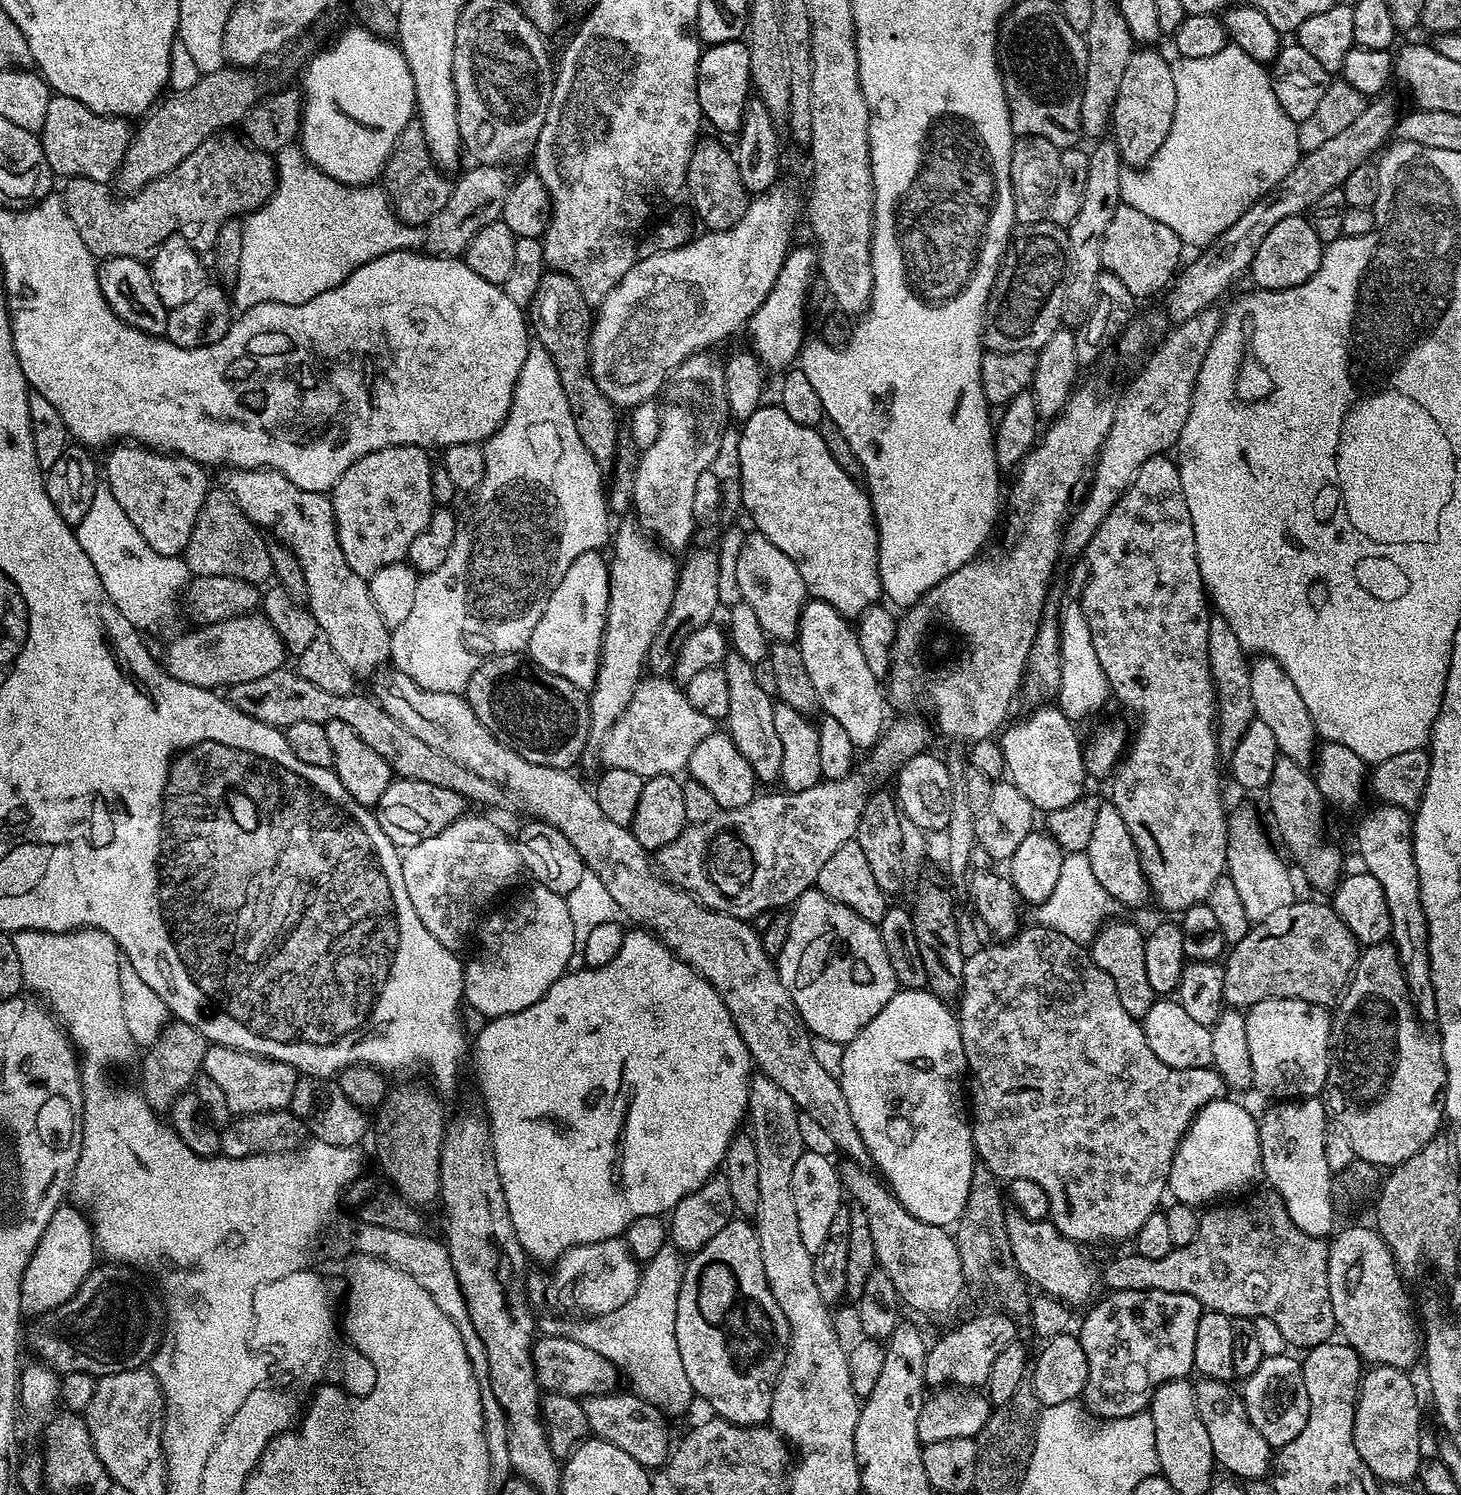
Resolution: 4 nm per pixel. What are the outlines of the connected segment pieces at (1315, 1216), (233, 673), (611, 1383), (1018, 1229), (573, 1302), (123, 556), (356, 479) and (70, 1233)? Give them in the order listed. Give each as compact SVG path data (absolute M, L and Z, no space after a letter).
M1292 1098L1287 1102L1277 1104L1280 1105L1270 1109L1264 1117L1261 1115L1258 1120L1262 1176L1272 1183L1271 1191L1279 1196L1284 1204L1284 1209L1290 1214L1294 1226L1298 1226L1298 1230L1311 1236L1327 1237L1333 1231L1334 1173L1327 1165L1323 1142L1324 1134L1330 1127L1330 1117L1325 1109L1323 1099L1320 1098Z
M262 614L235 616L222 622L214 622L191 629L176 636L168 644L162 656L162 667L178 682L190 682L213 690L224 690L238 682L254 682L254 678L266 678L266 674L285 667L286 653L278 630Z
M568 1334L543 1336L541 1335L533 1343L532 1361L534 1362L534 1374L545 1393L557 1392L583 1398L617 1391L618 1369L609 1360L602 1358L602 1354L594 1354L594 1350L590 1350L590 1346L582 1346L582 1342L572 1339Z
M1015 1210L1005 1211L1004 1217L1006 1238L1010 1238L1010 1254L1014 1254L1018 1270L1033 1289L1069 1306L1087 1305L1097 1295L1098 1272L1092 1269L1091 1262L1084 1257L1085 1249L1076 1241L1067 1240L1054 1227L1051 1219L1027 1220L1021 1212Z
M623 1239L603 1240L593 1244L579 1244L566 1250L554 1262L548 1296L564 1312L573 1312L576 1318L605 1316L618 1306L626 1306L638 1290L642 1271Z
M98 486L94 490L94 502L90 502L86 518L75 525L74 531L78 546L86 550L86 558L90 558L94 570L98 570L98 578L102 578L102 586L106 586L106 594L110 594L110 602L122 610L126 622L147 630L166 623L178 612L178 601L190 579L187 564L180 556L158 554L158 550L138 534L134 522L126 518L108 487Z
M413 444L390 446L358 458L338 478L330 493L338 542L350 570L371 578L378 570L399 564L410 550L410 542L422 534L430 522L436 499L432 493L434 463L425 449Z
M76 1206L54 1210L54 1218L50 1218L46 1230L42 1230L42 1238L38 1238L38 1246L26 1266L26 1274L22 1274L21 1313L35 1318L62 1306L80 1289L94 1267L92 1259L97 1259L97 1256L98 1249L87 1215Z

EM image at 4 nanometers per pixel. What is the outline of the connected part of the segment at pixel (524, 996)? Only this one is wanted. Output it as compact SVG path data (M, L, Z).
M536 886L533 889L513 912L496 912L483 917L478 928L480 949L473 954L472 961L464 964L464 1000L488 1018L534 1006L534 1002L541 1000L546 990L568 971L570 954L574 950L574 925L570 923L567 899L549 888Z

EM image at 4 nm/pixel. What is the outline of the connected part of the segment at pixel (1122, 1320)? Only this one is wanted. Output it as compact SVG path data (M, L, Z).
M1122 1290L1108 1292L1105 1297L1105 1300L1097 1299L1087 1309L1089 1312L1078 1329L1082 1354L1086 1354L1088 1367L1082 1403L1093 1417L1117 1420L1145 1411L1151 1405L1152 1395L1158 1386L1171 1380L1183 1380L1193 1371L1194 1338L1198 1338L1202 1306L1198 1298L1190 1298L1190 1294L1166 1290Z

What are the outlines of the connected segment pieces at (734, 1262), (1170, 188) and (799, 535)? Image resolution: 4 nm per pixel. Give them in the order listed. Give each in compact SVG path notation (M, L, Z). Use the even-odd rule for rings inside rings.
M747 1219L729 1220L714 1238L710 1238L710 1242L706 1242L706 1246L691 1253L684 1266L678 1294L674 1334L678 1338L678 1355L682 1357L682 1367L686 1369L686 1378L690 1378L693 1393L699 1399L701 1396L719 1419L741 1424L744 1428L755 1428L768 1420L776 1383L788 1353L788 1323L766 1282L758 1234Z
M1229 46L1210 58L1181 59L1175 65L1176 109L1170 134L1158 146L1158 154L1147 166L1135 173L1136 180L1122 182L1121 201L1134 210L1142 210L1154 222L1163 222L1178 234L1181 245L1193 244L1203 249L1241 218L1243 212L1258 202L1282 178L1295 169L1302 151L1299 146L1297 121L1282 110L1272 89L1269 69L1259 64L1240 48Z
M762 406L758 410L754 410L754 414L750 414L750 418L743 421L739 434L743 511L747 515L752 515L752 520L756 523L753 524L755 531L761 532L766 538L770 538L770 542L774 542L774 546L778 546L778 550L782 550L782 554L786 554L786 558L790 558L790 562L794 562L794 566L798 566L798 574L802 574L802 582L806 582L806 590L811 599L821 600L830 606L834 606L834 610L838 610L838 614L843 616L849 618L860 617L867 608L871 608L882 596L880 591L880 567L878 566L878 550L880 547L878 546L878 534L876 533L876 519L872 513L871 496L861 487L853 473L842 470L842 466L838 466L838 462L832 457L832 452L826 446L824 439L821 438L819 431L816 428L798 426L798 422L794 422L794 418L790 418L790 414L786 414L784 408Z

